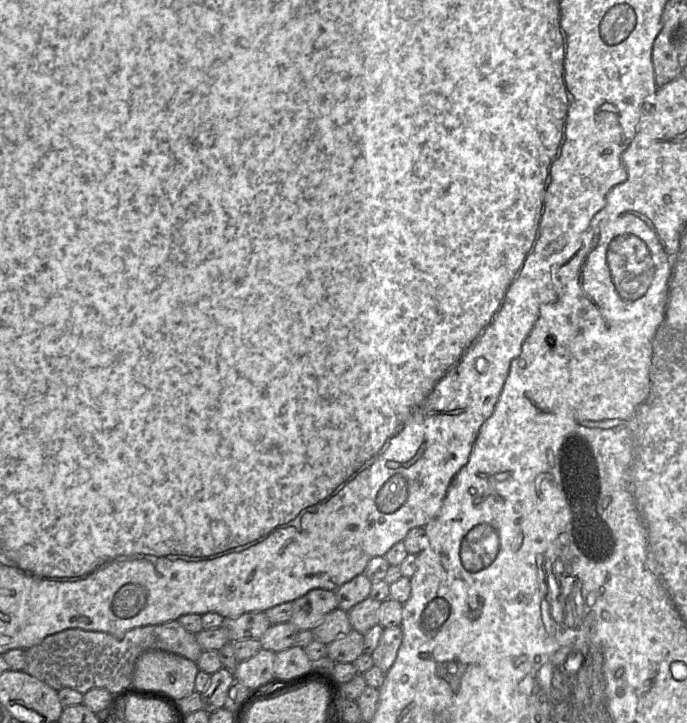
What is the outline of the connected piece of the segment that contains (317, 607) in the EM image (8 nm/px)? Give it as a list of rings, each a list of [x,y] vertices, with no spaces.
[[[314,589],[293,601],[293,613],[289,622],[298,630],[313,630],[335,609],[337,609],[335,591]]]

